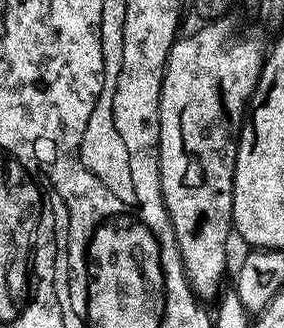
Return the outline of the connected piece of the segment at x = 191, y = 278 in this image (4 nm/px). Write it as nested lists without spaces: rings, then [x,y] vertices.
[[[179,35],[174,45],[170,47],[166,69],[162,71],[162,89],[158,99],[158,177],[162,187],[162,197],[174,228],[174,242],[182,259],[185,283],[203,302],[209,302],[210,299],[213,301],[224,288],[222,279],[226,276],[226,247],[230,244],[230,236],[232,240],[234,222],[232,202],[234,201],[234,167],[238,153],[238,134],[246,115],[250,95],[254,93],[254,88],[258,85],[262,66],[258,62],[258,44],[250,44],[250,40],[246,40],[246,44],[234,44],[234,48],[214,48],[214,44],[206,44],[206,40],[183,40]]]

